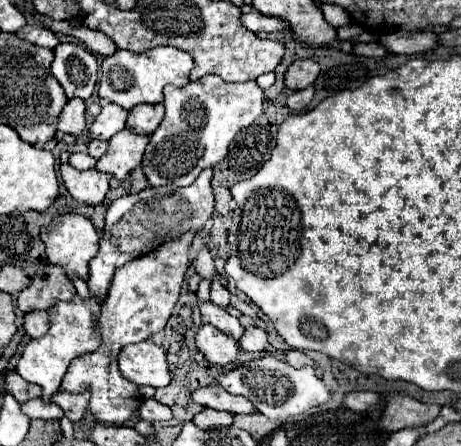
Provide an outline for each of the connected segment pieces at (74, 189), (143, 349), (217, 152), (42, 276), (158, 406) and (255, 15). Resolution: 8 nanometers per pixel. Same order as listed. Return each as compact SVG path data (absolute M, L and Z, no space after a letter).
M61 165L61 177L67 191L81 203L101 205L109 191L109 177L95 169L77 171L71 165Z
M149 339L121 349L119 371L125 379L133 381L135 385L165 387L171 381L165 351Z
M205 75L185 87L167 85L163 95L165 117L149 137L141 163L145 177L153 187L171 183L187 187L203 169L221 163L227 157L231 139L261 115L263 105L263 89L255 81L225 83L217 75Z
M39 265L37 273L33 277L33 283L19 293L17 297L17 307L23 313L29 311L41 311L49 309L53 301L69 301L75 295L73 281L65 277L65 271L57 265Z
M145 399L143 405L139 407L139 417L145 421L169 421L171 409L155 399Z
M253 9L251 13L247 13L247 15L241 15L241 23L243 23L243 27L247 27L247 29L253 31L253 33L259 33L259 31L265 31L265 33L289 31L289 23L285 23L283 19L261 15L261 13L255 11L255 9Z

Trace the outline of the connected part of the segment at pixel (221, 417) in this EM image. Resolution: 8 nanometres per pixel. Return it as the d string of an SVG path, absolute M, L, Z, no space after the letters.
M203 409L193 417L193 423L197 423L201 429L213 429L213 427L229 427L233 423L233 415L225 411L215 411L215 409Z

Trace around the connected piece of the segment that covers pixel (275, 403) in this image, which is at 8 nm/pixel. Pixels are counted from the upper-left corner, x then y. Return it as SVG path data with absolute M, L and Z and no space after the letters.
M267 355L267 357L255 359L251 363L239 365L235 369L231 369L229 373L215 375L215 383L233 395L243 395L243 397L251 399L255 409L269 419L285 419L289 415L305 413L305 411L329 401L329 391L323 385L323 381L315 375L313 367L293 369L291 365L287 365L283 359L279 359L275 355Z

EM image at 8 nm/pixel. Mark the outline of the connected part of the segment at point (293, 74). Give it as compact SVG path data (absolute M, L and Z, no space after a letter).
M311 59L295 61L285 75L285 87L291 89L291 91L305 89L305 87L313 85L317 75L319 75L319 63L311 61Z

